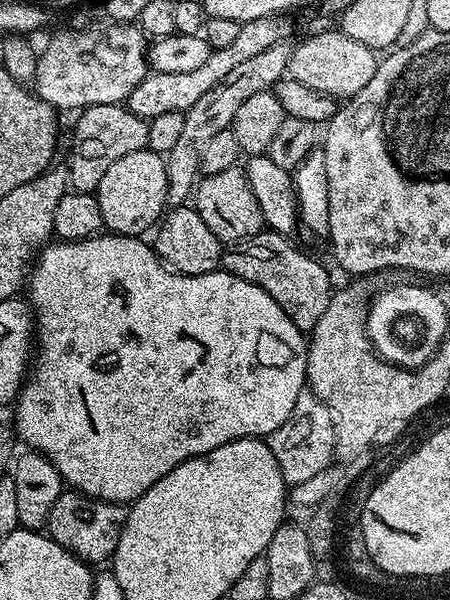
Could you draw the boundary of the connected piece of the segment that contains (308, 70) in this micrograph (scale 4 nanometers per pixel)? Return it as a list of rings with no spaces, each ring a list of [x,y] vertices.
[[[340,29],[321,31],[310,39],[293,47],[289,58],[288,78],[299,81],[299,85],[307,85],[307,89],[315,89],[320,95],[330,95],[332,99],[344,101],[350,99],[371,77],[375,77],[378,56],[367,45],[359,45],[352,37],[347,37]]]

